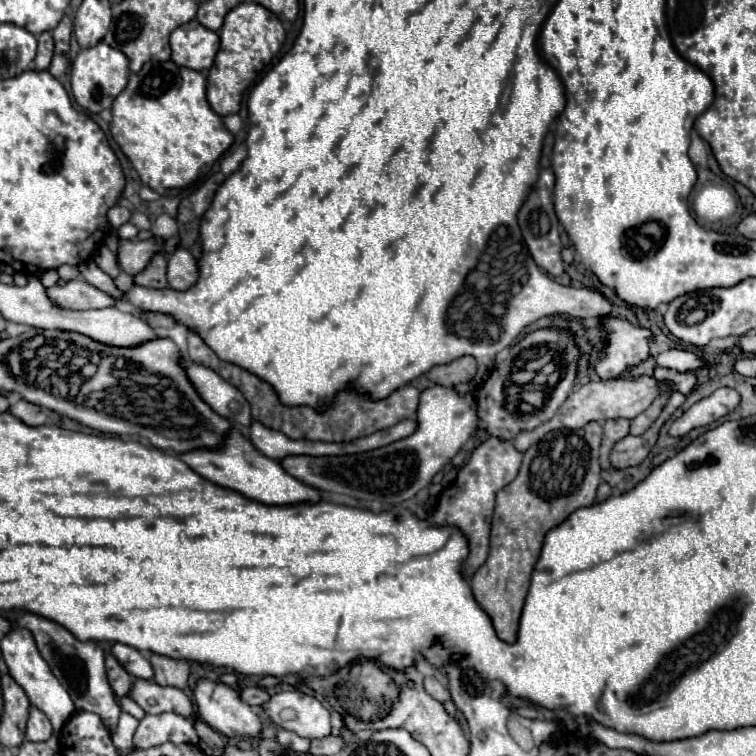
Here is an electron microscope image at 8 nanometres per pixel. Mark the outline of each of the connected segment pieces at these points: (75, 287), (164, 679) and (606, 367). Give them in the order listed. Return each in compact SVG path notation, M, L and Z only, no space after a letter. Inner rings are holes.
M79 280L66 282L64 286L46 288L46 294L48 298L52 298L52 304L66 310L90 310L90 308L106 308L116 304L116 300L112 300L102 290Z
M152 654L150 664L154 668L154 682L160 686L174 686L184 690L188 686L188 662L172 660L158 654Z
M618 318L604 320L608 330L608 346L602 358L594 364L600 378L618 378L626 368L650 356L652 332Z

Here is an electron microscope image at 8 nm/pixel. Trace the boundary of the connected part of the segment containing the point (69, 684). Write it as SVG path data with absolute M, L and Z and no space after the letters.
M26 612L20 620L18 620L18 626L20 628L26 628L32 632L34 640L36 640L36 646L38 646L38 652L42 654L42 658L50 664L54 676L60 680L60 684L64 686L64 690L70 694L72 702L76 702L76 710L78 712L94 712L102 718L104 726L108 726L108 732L110 736L116 732L116 724L118 724L118 718L122 714L122 708L108 684L108 678L106 678L106 668L104 668L104 648L98 644L98 642L80 642L70 630L66 630L64 626L48 620L48 618L42 618L42 616L36 616L36 614L30 614Z

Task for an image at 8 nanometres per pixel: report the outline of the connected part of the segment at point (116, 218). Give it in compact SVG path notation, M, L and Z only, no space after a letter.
M120 204L110 208L110 212L108 212L108 220L110 220L114 230L118 230L122 224L126 224L130 220L130 216L132 216L132 212L126 206L120 206Z

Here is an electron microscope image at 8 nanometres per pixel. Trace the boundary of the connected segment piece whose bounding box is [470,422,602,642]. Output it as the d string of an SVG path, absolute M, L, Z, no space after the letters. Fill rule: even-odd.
M588 422L588 426L576 432L550 432L524 452L518 476L496 494L490 554L470 578L470 586L478 604L492 618L498 638L504 642L516 640L520 612L546 532L564 522L574 510L590 506L596 500L596 488L600 484L600 440L600 422Z

